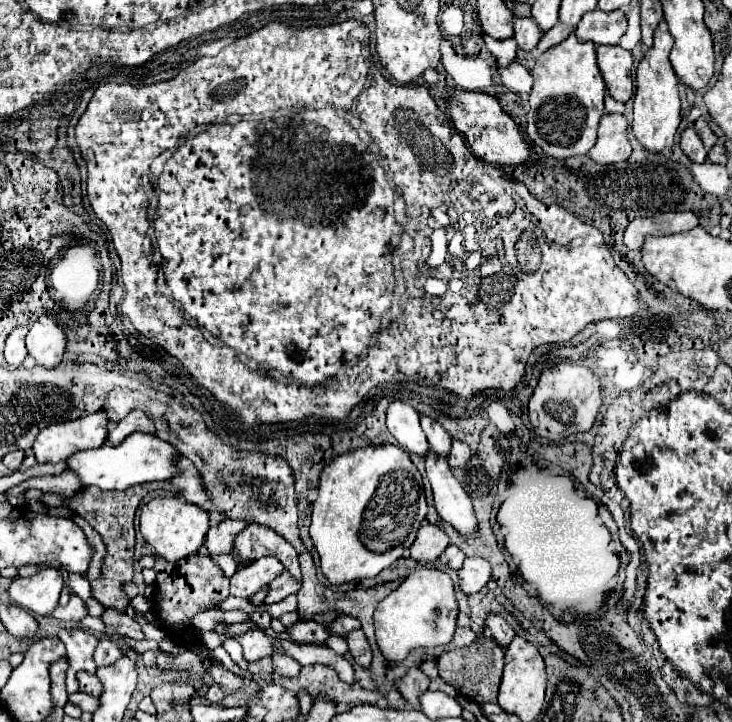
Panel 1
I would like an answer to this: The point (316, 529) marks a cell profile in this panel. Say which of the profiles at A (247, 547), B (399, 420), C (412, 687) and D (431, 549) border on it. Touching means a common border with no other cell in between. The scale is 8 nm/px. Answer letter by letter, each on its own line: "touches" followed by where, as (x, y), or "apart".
A: apart
B: touches (401, 447)
C: apart
D: touches (416, 533)

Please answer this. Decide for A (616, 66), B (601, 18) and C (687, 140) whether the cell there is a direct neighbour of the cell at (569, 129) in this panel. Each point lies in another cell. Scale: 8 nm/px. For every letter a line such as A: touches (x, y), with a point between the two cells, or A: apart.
A: touches (600, 71)
B: touches (584, 41)
C: apart

